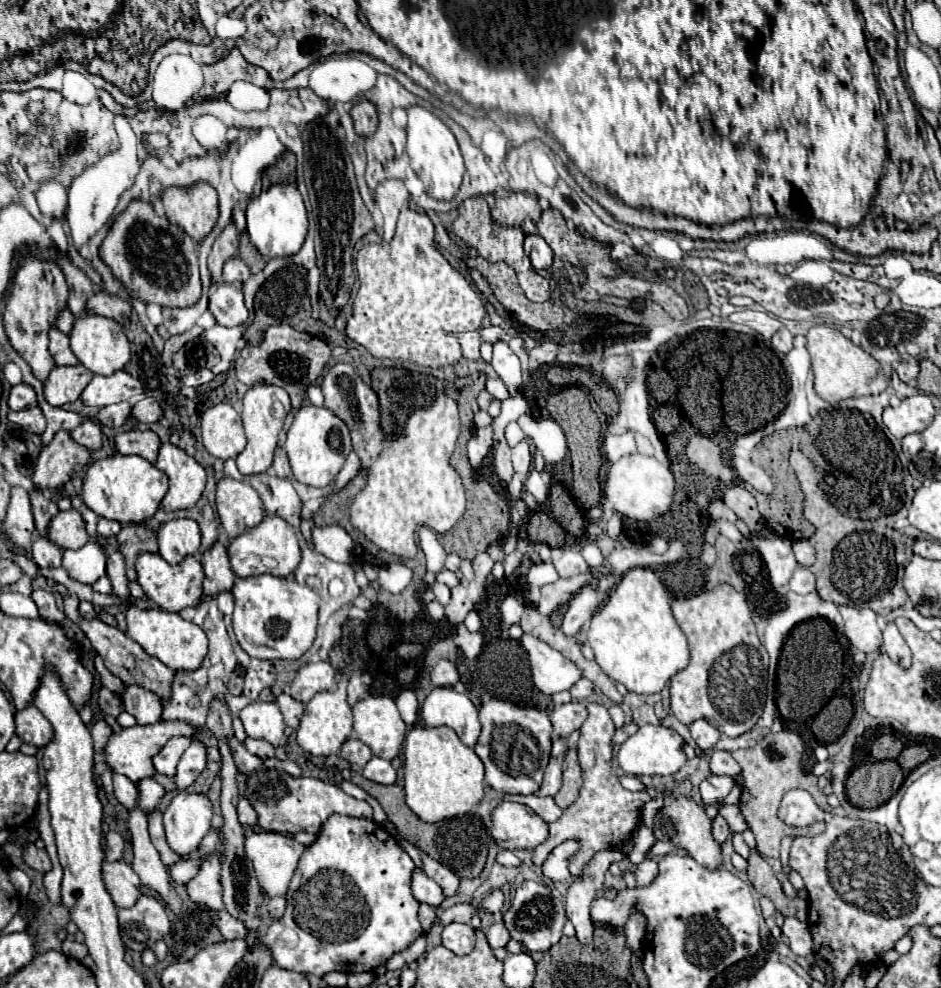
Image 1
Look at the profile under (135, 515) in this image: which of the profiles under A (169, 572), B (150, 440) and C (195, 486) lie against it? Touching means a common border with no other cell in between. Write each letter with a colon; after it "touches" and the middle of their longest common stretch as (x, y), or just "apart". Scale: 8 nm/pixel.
A: apart
B: touches (136, 455)
C: touches (167, 482)

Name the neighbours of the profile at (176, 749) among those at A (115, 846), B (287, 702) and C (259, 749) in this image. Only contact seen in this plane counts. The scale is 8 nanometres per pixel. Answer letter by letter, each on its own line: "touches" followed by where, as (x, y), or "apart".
A: apart
B: apart
C: apart

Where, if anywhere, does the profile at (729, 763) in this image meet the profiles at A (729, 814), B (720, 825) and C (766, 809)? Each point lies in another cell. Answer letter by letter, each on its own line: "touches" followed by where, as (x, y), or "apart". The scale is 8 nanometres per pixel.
A: apart
B: apart
C: touches (736, 761)

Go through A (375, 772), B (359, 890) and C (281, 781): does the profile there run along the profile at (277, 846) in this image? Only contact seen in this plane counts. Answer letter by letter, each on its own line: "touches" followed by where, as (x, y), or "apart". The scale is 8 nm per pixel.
A: apart
B: touches (294, 871)
C: touches (275, 832)

